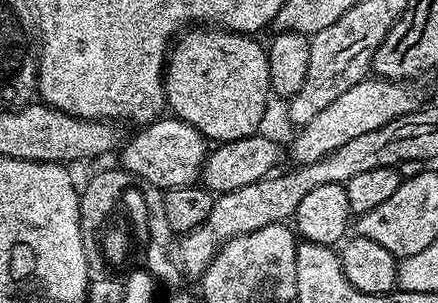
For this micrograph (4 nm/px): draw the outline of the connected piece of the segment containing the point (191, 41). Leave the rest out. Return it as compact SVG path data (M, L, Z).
M196 27L171 46L164 70L167 108L209 142L246 139L253 136L264 121L272 84L268 50L256 40L247 33Z

